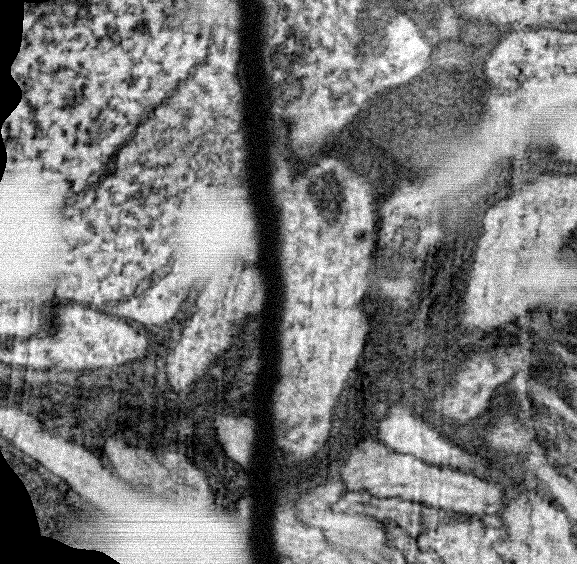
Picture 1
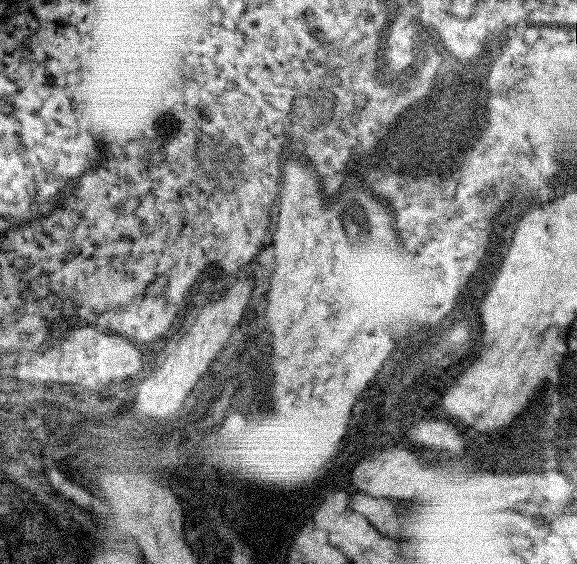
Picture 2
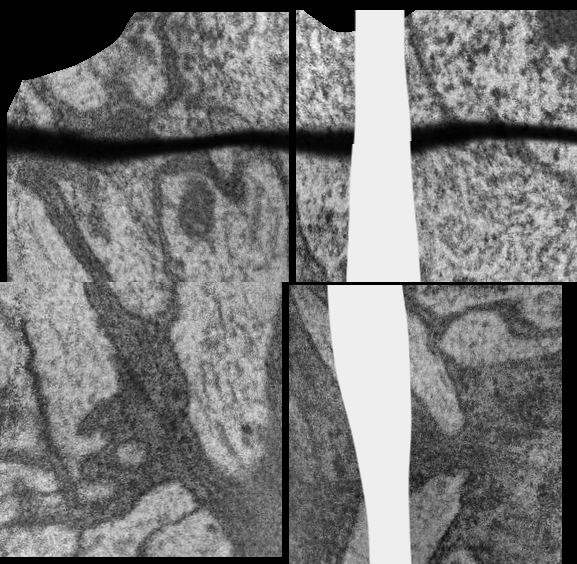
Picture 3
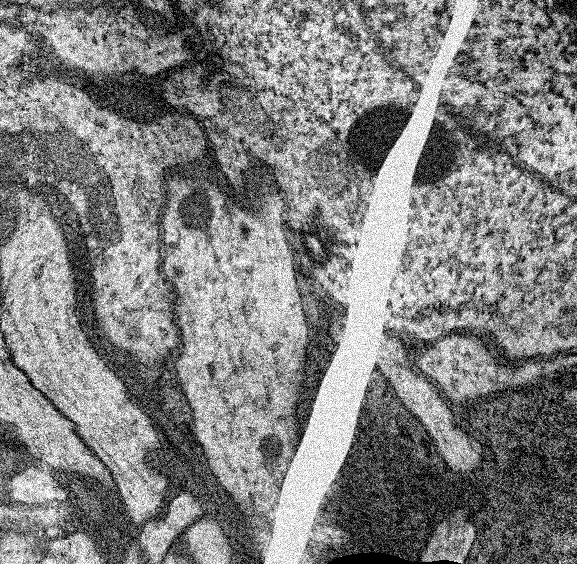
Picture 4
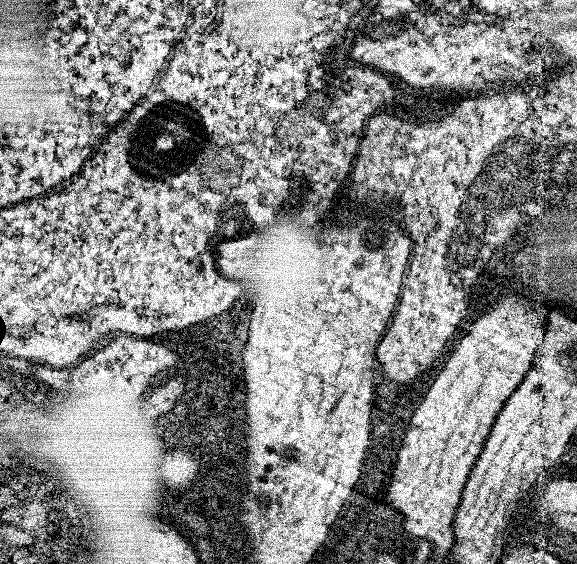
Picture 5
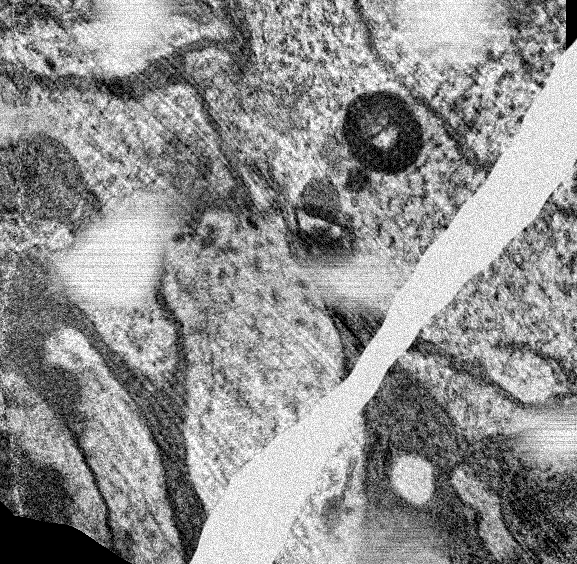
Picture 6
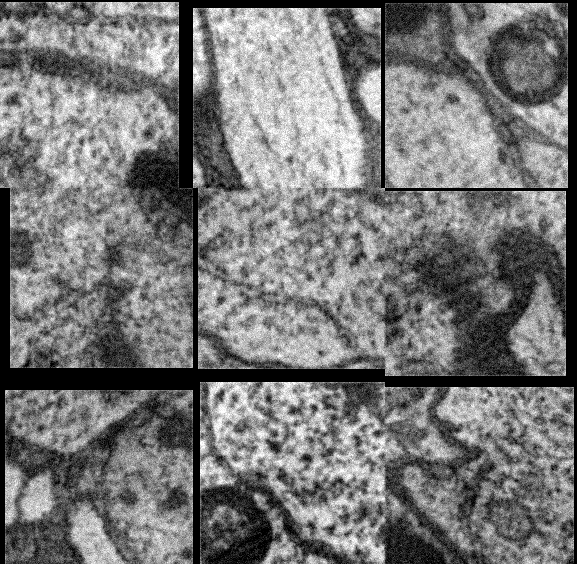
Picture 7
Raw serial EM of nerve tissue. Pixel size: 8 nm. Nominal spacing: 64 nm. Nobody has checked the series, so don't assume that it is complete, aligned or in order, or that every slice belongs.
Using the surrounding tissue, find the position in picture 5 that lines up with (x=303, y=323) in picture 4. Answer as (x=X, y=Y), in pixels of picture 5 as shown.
(x=254, y=328)

